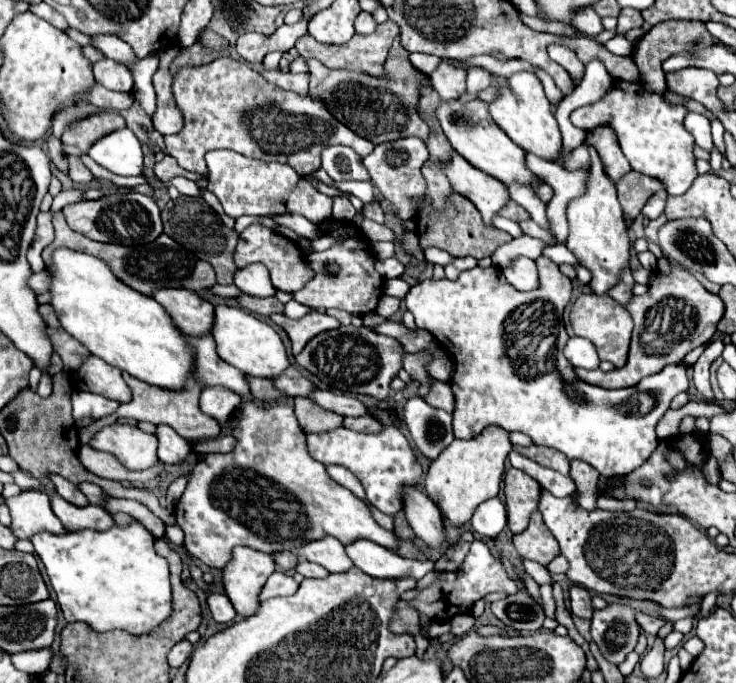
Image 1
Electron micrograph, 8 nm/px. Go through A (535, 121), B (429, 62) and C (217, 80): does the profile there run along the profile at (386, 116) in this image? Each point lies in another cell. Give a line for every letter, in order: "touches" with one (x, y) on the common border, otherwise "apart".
A: apart
B: touches (416, 68)
C: touches (339, 121)

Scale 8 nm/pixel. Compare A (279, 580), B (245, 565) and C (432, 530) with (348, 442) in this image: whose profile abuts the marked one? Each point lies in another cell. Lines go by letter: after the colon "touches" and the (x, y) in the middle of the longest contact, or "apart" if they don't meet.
A: apart
B: apart
C: touches (401, 493)

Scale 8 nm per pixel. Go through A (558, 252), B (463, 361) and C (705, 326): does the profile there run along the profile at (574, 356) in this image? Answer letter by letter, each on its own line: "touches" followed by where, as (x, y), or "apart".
A: apart
B: touches (565, 356)
C: touches (587, 368)

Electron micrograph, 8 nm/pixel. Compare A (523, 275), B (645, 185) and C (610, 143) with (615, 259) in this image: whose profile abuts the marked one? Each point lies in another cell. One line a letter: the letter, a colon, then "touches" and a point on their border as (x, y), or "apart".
A: apart
B: touches (620, 204)
C: touches (601, 161)

